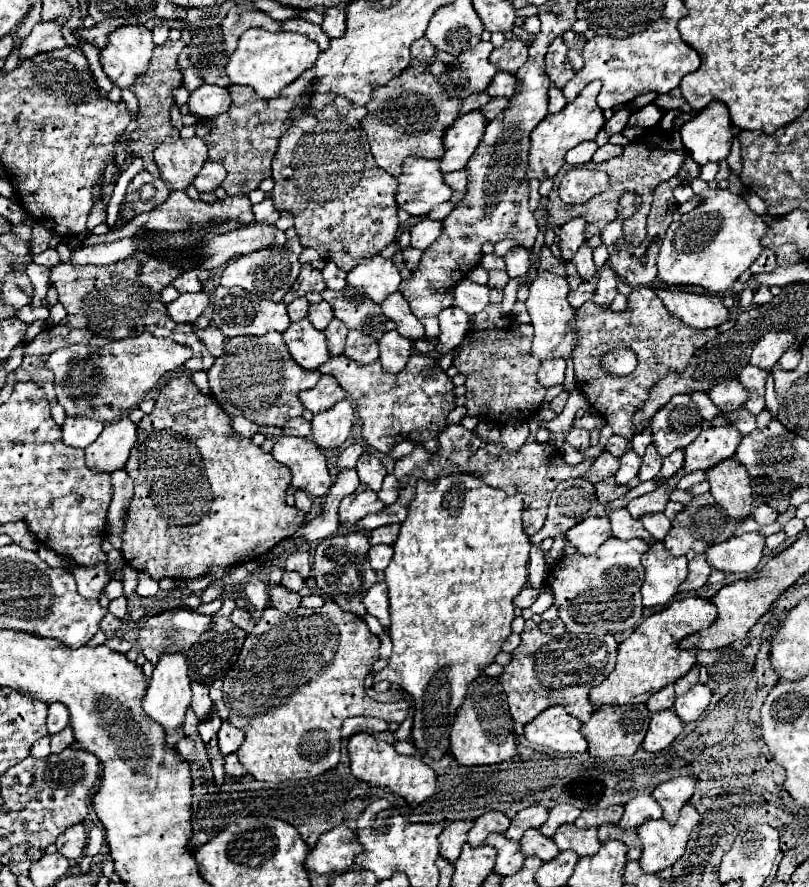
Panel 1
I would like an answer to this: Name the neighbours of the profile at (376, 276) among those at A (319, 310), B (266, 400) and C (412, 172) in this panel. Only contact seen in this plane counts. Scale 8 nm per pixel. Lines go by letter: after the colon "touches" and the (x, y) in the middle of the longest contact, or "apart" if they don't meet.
A: apart
B: apart
C: apart

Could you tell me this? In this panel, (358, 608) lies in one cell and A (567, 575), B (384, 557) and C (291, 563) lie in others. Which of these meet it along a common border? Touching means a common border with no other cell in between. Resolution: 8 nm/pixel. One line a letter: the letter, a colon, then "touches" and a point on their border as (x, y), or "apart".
A: apart
B: touches (369, 562)
C: touches (310, 567)

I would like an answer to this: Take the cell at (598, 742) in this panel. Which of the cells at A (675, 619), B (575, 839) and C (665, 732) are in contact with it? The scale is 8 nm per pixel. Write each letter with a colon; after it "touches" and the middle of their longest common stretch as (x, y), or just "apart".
A: touches (619, 704)
B: apart
C: touches (646, 731)

